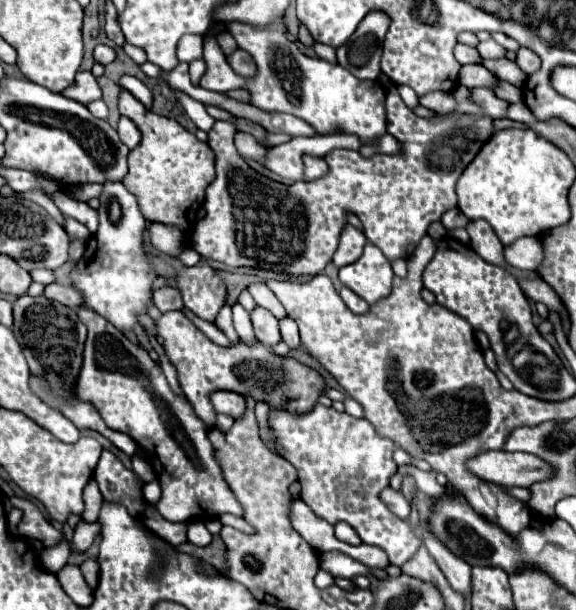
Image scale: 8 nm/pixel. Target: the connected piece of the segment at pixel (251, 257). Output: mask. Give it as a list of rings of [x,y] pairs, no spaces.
[[[383,85],[383,89],[385,89],[387,133],[401,143],[399,153],[363,157],[359,151],[333,149],[331,153],[325,155],[325,161],[329,165],[327,175],[309,183],[297,181],[293,185],[283,185],[253,171],[233,145],[233,137],[237,133],[235,121],[215,121],[213,129],[209,131],[207,145],[217,155],[217,177],[207,187],[207,195],[205,195],[207,217],[199,219],[195,225],[193,239],[191,239],[193,249],[203,259],[213,259],[225,263],[227,267],[255,267],[265,271],[287,273],[293,277],[303,277],[303,275],[313,277],[319,275],[325,269],[325,265],[331,261],[341,231],[347,225],[347,215],[355,213],[363,221],[365,237],[373,245],[377,245],[389,261],[399,257],[407,259],[417,247],[417,243],[421,241],[421,237],[427,233],[429,223],[439,221],[447,209],[457,207],[455,183],[465,171],[465,167],[477,157],[481,145],[489,141],[489,137],[493,137],[495,127],[493,127],[493,119],[485,117],[481,109],[469,103],[469,95],[467,95],[469,89],[463,85],[457,85],[455,93],[451,93],[457,101],[457,109],[453,113],[435,115],[435,117],[417,117],[401,101],[395,85]]]

